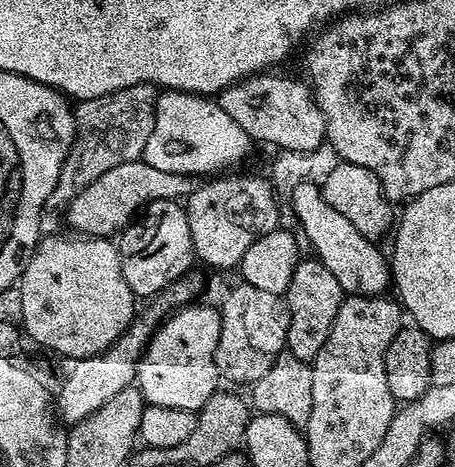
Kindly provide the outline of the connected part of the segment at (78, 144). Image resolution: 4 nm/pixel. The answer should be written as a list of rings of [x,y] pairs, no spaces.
[[[139,83],[102,97],[81,99],[75,104],[76,136],[62,165],[62,173],[58,173],[56,188],[47,201],[49,208],[66,208],[107,170],[143,158],[146,143],[154,129],[159,94],[159,88],[152,84]]]

